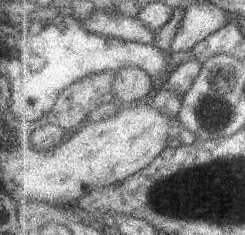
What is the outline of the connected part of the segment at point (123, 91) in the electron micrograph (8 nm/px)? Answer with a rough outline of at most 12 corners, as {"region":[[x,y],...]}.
{"region":[[143,67],[117,72],[114,91],[124,102],[139,104],[154,89]]}

